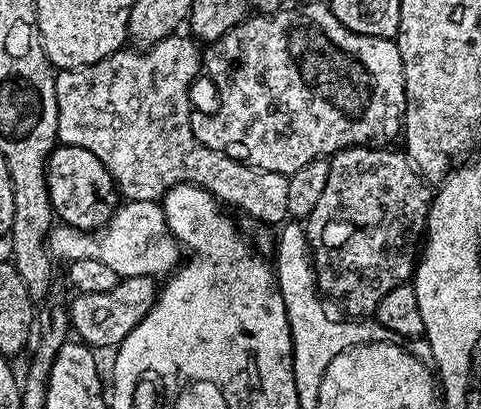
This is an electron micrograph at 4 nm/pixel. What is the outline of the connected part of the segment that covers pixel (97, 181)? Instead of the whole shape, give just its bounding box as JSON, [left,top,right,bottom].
[47,145,121,231]

